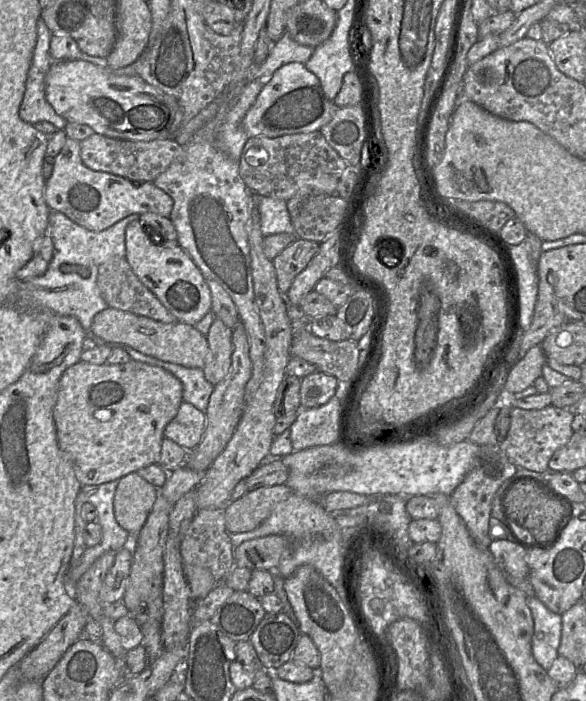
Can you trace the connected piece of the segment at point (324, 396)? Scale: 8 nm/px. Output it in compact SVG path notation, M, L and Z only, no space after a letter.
M322 371L301 378L300 403L302 408L315 408L327 403L336 393L339 380Z

